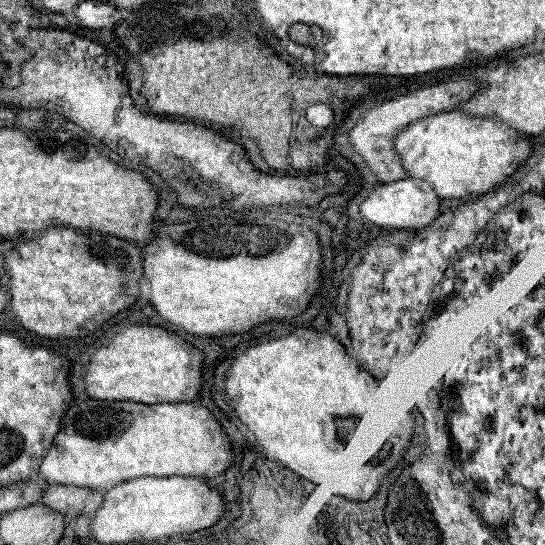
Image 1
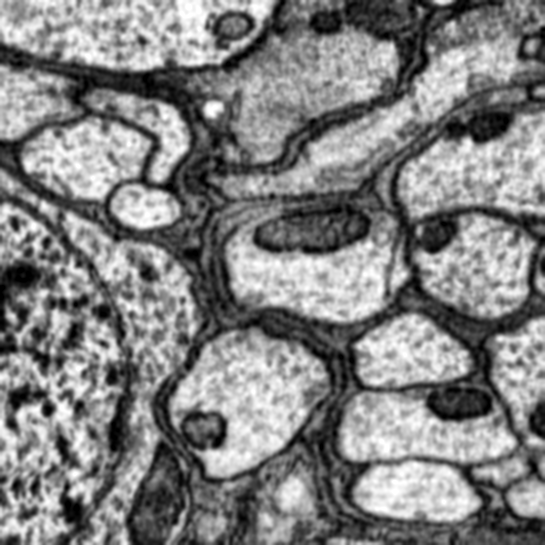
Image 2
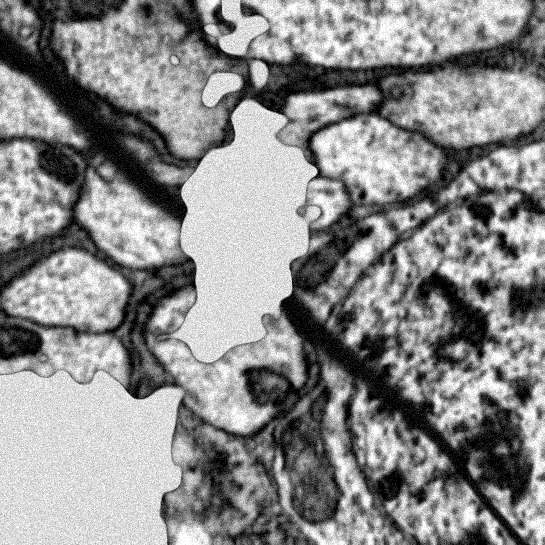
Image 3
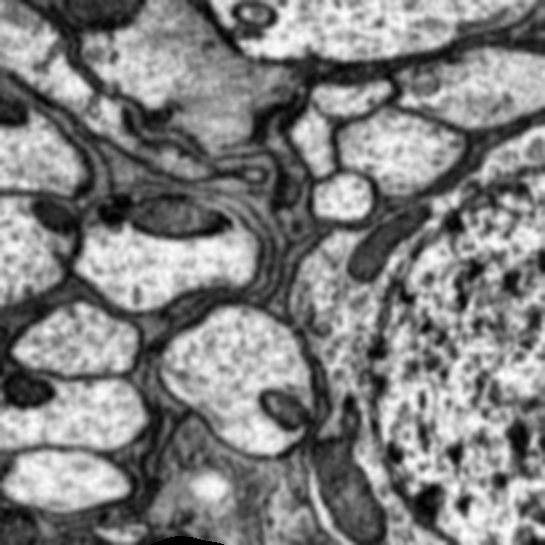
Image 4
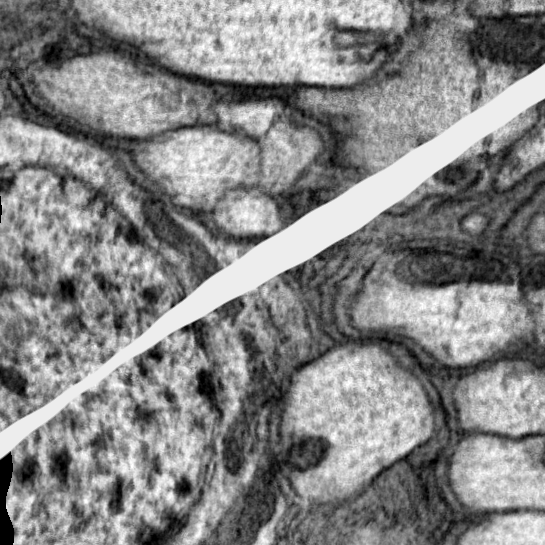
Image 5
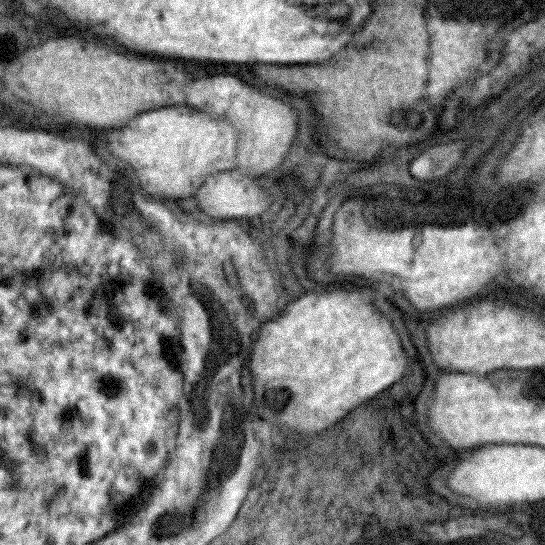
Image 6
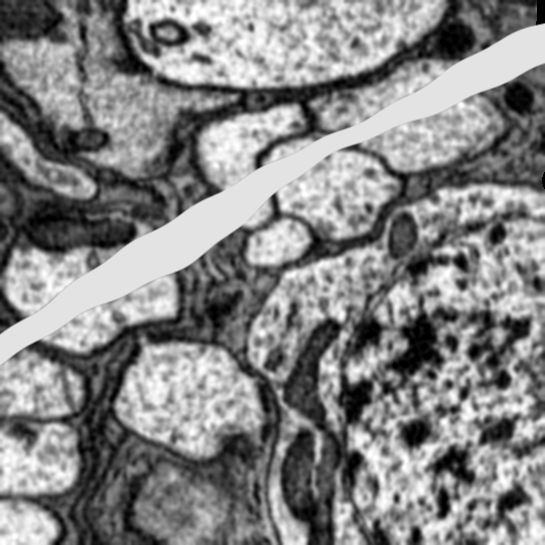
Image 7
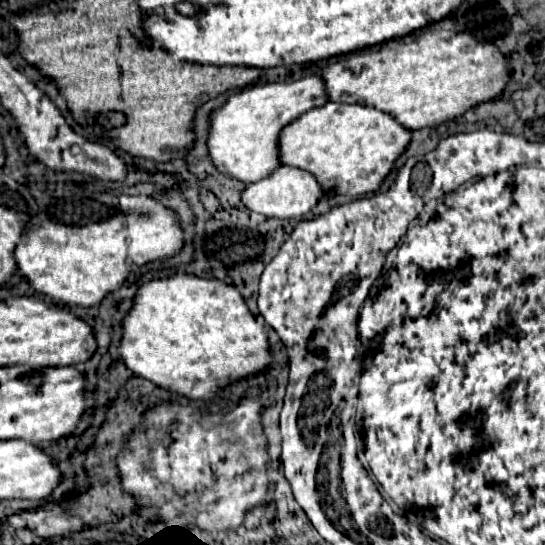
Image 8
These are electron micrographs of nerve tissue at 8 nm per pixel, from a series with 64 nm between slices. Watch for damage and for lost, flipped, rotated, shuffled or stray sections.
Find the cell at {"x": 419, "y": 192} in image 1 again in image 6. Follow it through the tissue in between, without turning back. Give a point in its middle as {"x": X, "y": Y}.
{"x": 228, "y": 195}

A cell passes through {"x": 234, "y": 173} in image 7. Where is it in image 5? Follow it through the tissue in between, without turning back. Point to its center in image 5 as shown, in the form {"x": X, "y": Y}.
{"x": 289, "y": 148}

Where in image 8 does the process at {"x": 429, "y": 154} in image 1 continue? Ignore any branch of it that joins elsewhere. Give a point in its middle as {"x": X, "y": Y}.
{"x": 350, "y": 149}

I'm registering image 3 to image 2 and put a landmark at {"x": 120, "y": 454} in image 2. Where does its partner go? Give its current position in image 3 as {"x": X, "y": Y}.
{"x": 358, "y": 425}

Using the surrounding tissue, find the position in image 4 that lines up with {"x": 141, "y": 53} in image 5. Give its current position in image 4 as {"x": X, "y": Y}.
{"x": 457, "y": 37}

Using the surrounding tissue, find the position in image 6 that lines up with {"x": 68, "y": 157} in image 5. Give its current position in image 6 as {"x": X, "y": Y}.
{"x": 30, "y": 155}

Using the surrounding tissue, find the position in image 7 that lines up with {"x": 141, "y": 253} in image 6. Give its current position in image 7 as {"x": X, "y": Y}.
{"x": 383, "y": 298}

